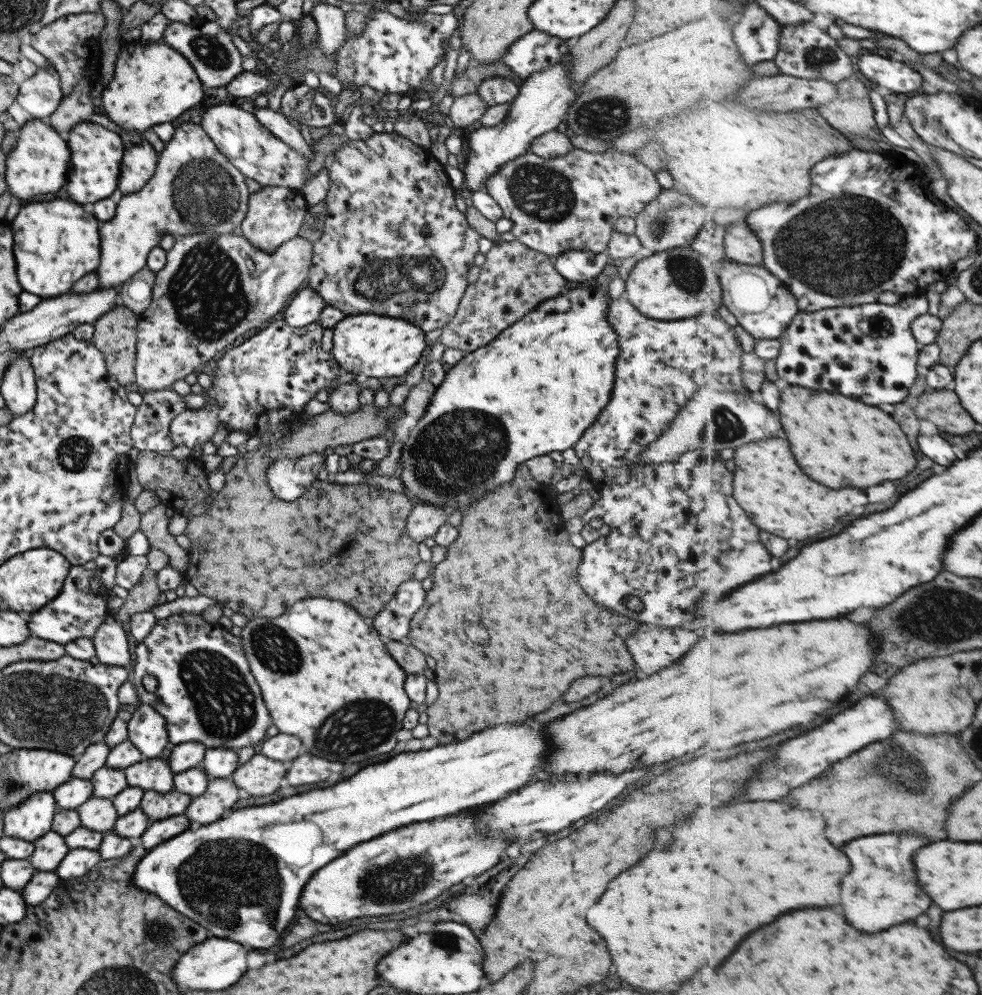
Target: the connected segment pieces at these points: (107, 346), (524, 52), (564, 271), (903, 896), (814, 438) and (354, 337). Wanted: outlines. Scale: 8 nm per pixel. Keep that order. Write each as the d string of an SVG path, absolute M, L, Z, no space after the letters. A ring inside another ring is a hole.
M115 305L109 312L101 314L101 318L97 318L92 324L94 326L94 331L90 342L103 355L105 368L109 376L113 376L124 388L133 387L136 326L139 318L140 315L131 312L131 310L124 305Z
M533 28L509 44L507 54L503 54L499 61L508 66L521 82L531 73L546 69L567 54L563 40Z
M565 250L553 259L553 269L567 282L589 282L595 280L607 264L606 252Z
M865 836L845 846L845 854L853 860L849 874L841 882L841 904L849 924L859 932L881 932L891 926L909 922L925 914L931 898L917 886L913 854L927 846L929 840L919 836ZM897 862L897 864L895 864ZM901 864L901 870L899 870Z
M783 384L780 391L781 420L793 444L791 454L797 456L795 462L799 462L801 468L805 468L805 472L809 472L809 476L813 476L817 482L829 488L845 488L845 486L871 488L887 480L905 478L917 468L917 458L905 432L881 408L873 408L845 396L833 396L829 392L813 392L813 389L803 386Z
M357 314L344 316L331 327L333 355L339 370L364 378L403 377L425 353L425 334L421 328L401 318Z

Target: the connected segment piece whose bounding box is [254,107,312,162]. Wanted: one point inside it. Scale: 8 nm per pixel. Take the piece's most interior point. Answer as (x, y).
(282, 128)

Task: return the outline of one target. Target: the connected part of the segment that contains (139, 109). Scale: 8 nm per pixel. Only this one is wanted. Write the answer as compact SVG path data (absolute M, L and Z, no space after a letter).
M162 37L147 44L141 44L139 38L121 44L111 81L101 91L107 118L123 131L141 134L155 124L170 123L201 98L201 84L195 70Z

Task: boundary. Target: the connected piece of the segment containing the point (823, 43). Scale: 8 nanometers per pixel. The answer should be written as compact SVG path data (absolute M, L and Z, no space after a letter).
M803 21L795 23L795 25L783 25L781 29L781 47L779 53L775 57L776 66L783 75L791 75L805 80L829 80L829 82L840 83L847 78L851 78L853 74L858 80L867 86L869 92L869 100L873 104L875 110L875 120L879 128L888 127L887 104L883 98L872 89L872 83L858 69L849 56L839 45L838 40L831 38L825 30L821 30L819 26L815 26L813 21Z

